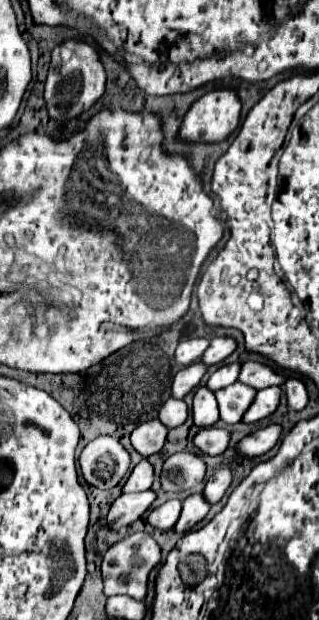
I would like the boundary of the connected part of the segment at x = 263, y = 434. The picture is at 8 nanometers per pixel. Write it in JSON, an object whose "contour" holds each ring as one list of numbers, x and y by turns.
{"contour":[[269,425,263,427,251,435,247,435,241,443,239,443,239,451,247,457,257,457,263,455,267,451,271,451,275,447,275,443,281,437,281,425]]}

